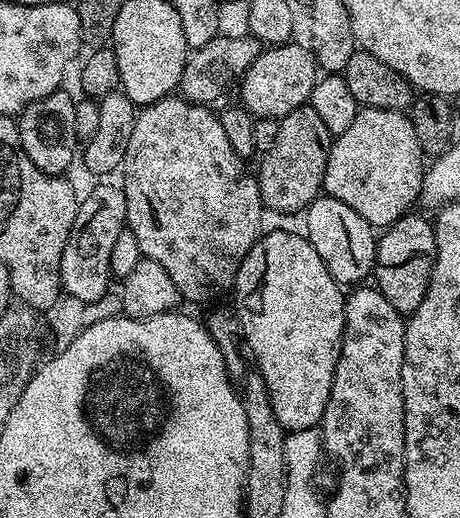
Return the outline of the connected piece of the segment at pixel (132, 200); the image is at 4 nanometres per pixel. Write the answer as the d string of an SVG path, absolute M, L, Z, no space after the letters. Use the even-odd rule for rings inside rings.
M171 94L165 96L163 100L158 100L155 104L147 104L134 117L132 126L132 138L128 138L128 150L124 154L124 162L120 169L120 187L122 193L126 195L126 228L136 238L140 246L143 257L152 262L160 262L164 266L168 278L176 282L176 290L183 301L191 300L194 304L206 304L209 300L218 300L222 295L229 293L234 287L234 279L238 273L238 267L242 264L242 259L252 250L254 243L258 241L262 228L262 212L264 205L262 195L258 189L258 181L245 168L243 157L232 150L232 145L228 142L228 137L224 134L224 126L217 115L210 113L209 107L201 104L190 103L181 95Z

